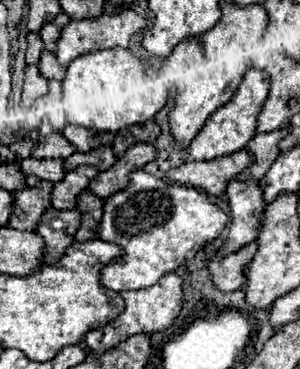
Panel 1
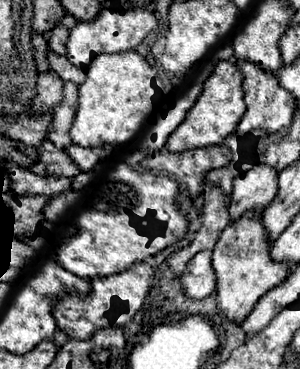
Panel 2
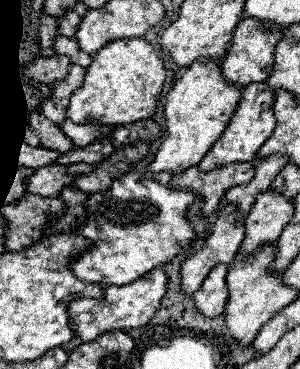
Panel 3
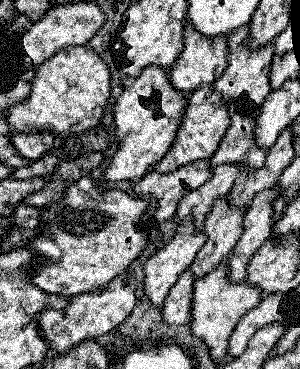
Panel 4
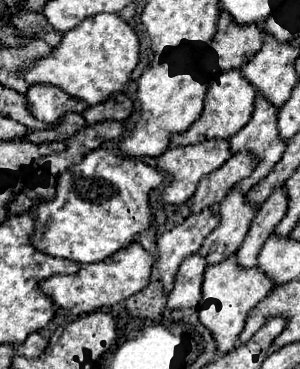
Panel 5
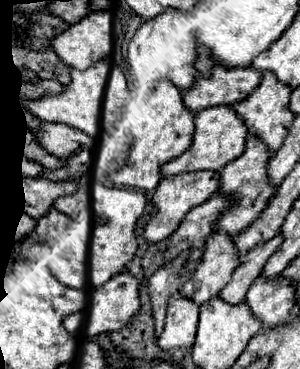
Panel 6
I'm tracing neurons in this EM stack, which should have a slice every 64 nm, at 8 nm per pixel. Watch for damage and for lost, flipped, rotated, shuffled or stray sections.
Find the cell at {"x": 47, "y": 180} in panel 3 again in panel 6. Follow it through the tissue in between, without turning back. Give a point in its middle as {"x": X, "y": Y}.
{"x": 37, "y": 197}

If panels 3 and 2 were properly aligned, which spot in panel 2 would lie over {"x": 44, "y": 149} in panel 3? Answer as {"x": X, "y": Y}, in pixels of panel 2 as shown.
{"x": 47, "y": 173}

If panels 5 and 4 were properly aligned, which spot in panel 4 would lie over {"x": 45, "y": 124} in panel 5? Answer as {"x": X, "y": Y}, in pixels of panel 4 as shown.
{"x": 19, "y": 157}

